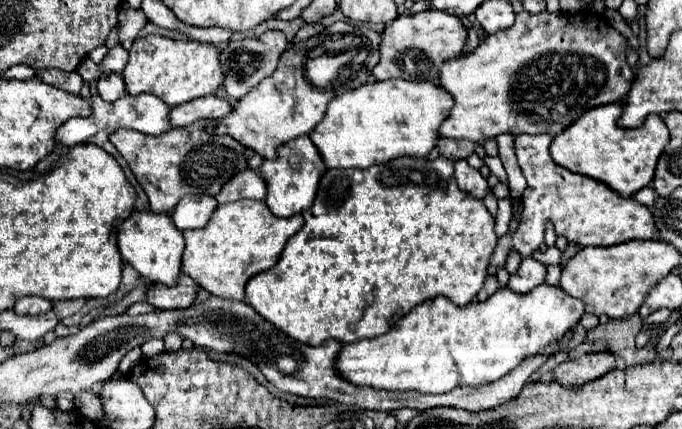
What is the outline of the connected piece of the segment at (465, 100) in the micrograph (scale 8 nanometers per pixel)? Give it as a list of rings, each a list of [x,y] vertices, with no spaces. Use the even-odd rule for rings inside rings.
[[[519,12],[509,30],[487,34],[483,44],[471,52],[447,60],[439,70],[439,86],[447,90],[455,104],[439,128],[439,138],[465,138],[483,144],[499,134],[561,134],[581,114],[595,106],[621,102],[629,84],[633,84],[633,70],[625,62],[627,38],[611,28],[593,12],[551,14],[551,12]]]

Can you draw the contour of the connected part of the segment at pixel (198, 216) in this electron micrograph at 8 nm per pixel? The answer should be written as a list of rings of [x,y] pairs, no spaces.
[[[185,196],[181,204],[173,210],[171,218],[179,230],[203,228],[211,214],[217,208],[217,200],[213,196]]]

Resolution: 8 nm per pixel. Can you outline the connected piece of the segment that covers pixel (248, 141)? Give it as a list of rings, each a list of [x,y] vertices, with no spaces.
[[[289,46],[281,54],[277,70],[271,76],[263,78],[257,86],[253,86],[243,98],[239,98],[233,104],[231,114],[217,120],[214,125],[208,125],[205,130],[209,134],[231,136],[263,158],[275,158],[281,144],[309,134],[321,122],[331,96],[335,94],[319,90],[307,80],[305,54]]]

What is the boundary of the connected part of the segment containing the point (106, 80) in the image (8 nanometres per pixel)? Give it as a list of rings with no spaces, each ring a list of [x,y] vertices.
[[[119,74],[101,76],[101,80],[97,80],[97,90],[99,90],[99,96],[101,96],[105,102],[119,100],[121,96],[127,94],[125,82],[123,82],[123,78],[121,78]]]

